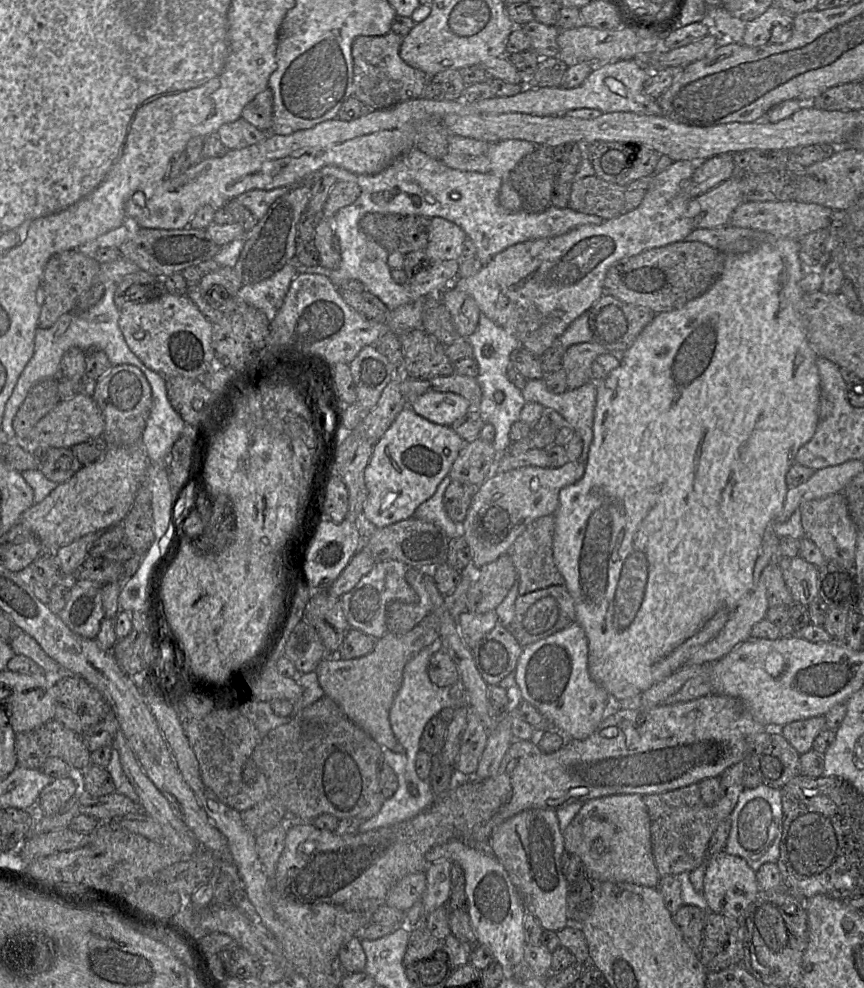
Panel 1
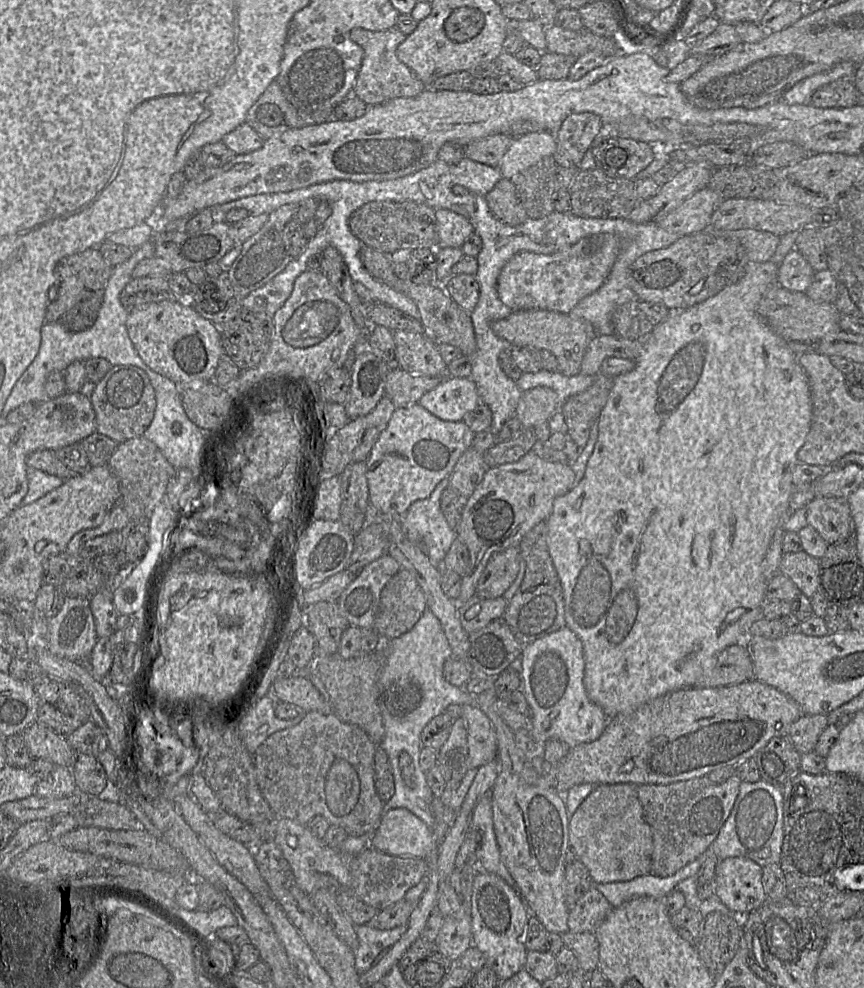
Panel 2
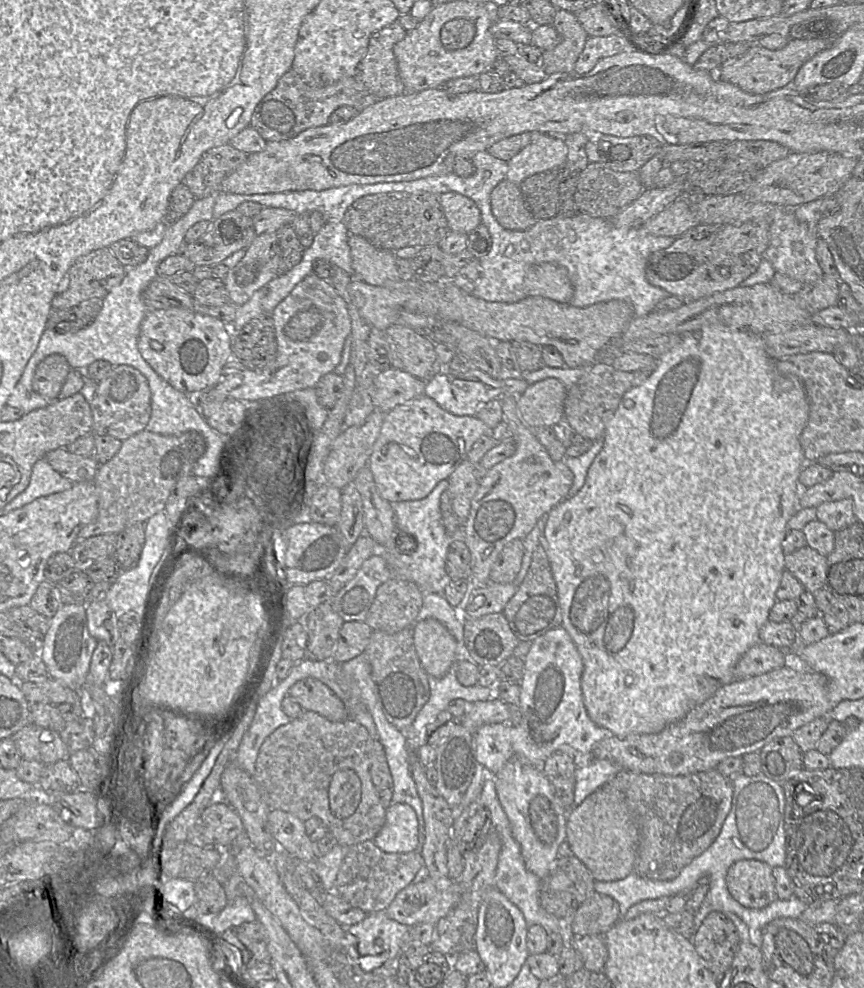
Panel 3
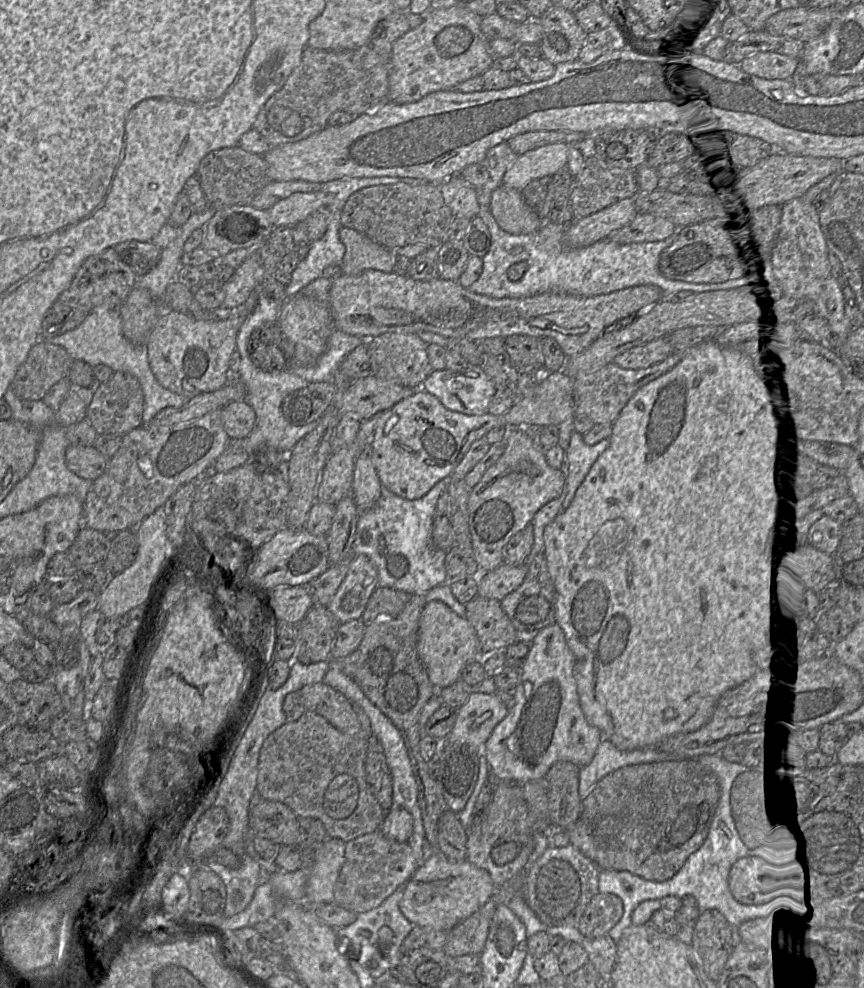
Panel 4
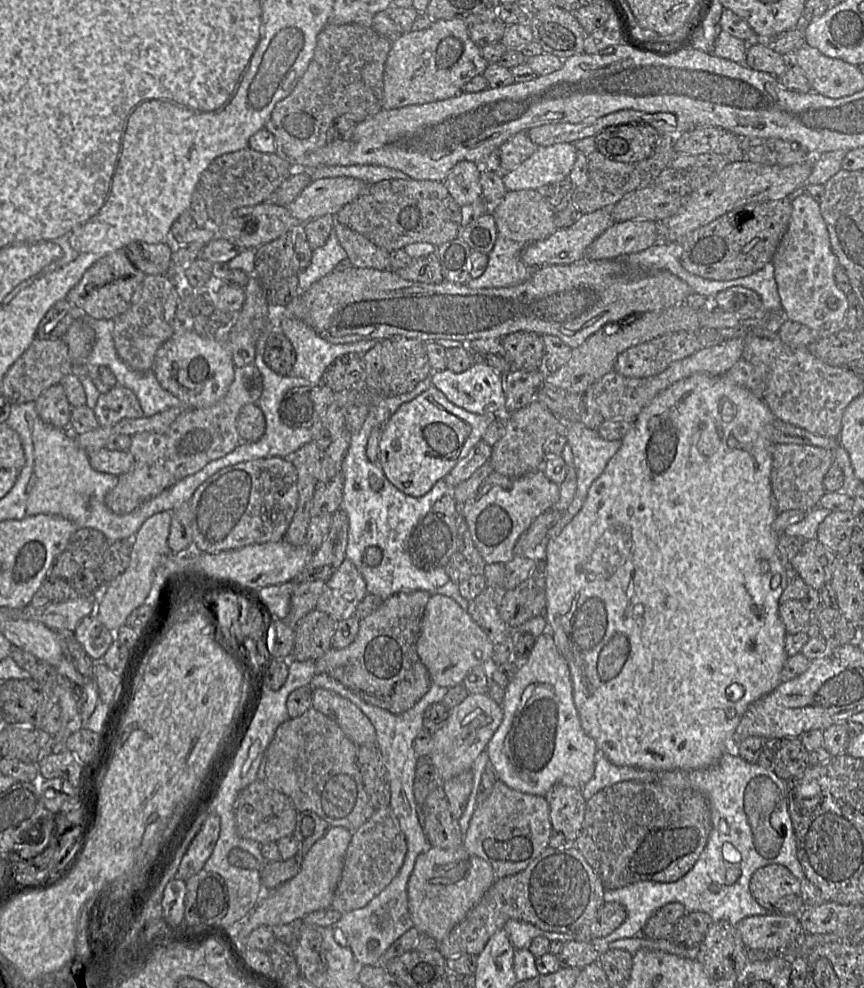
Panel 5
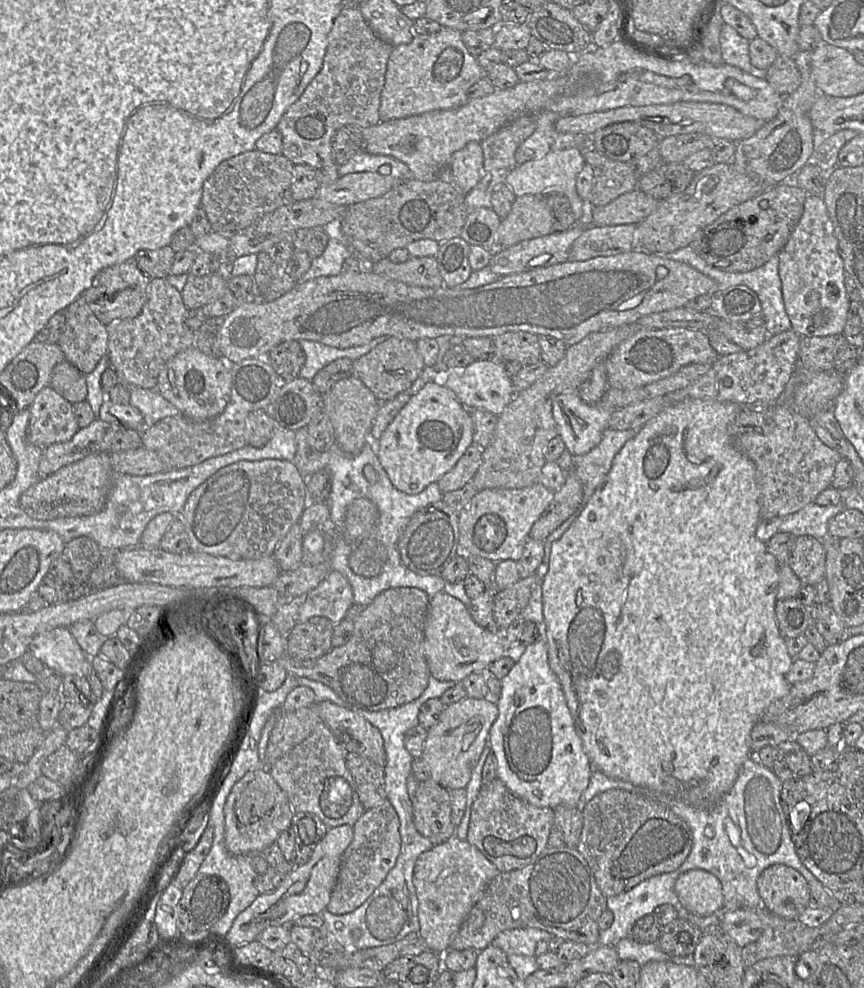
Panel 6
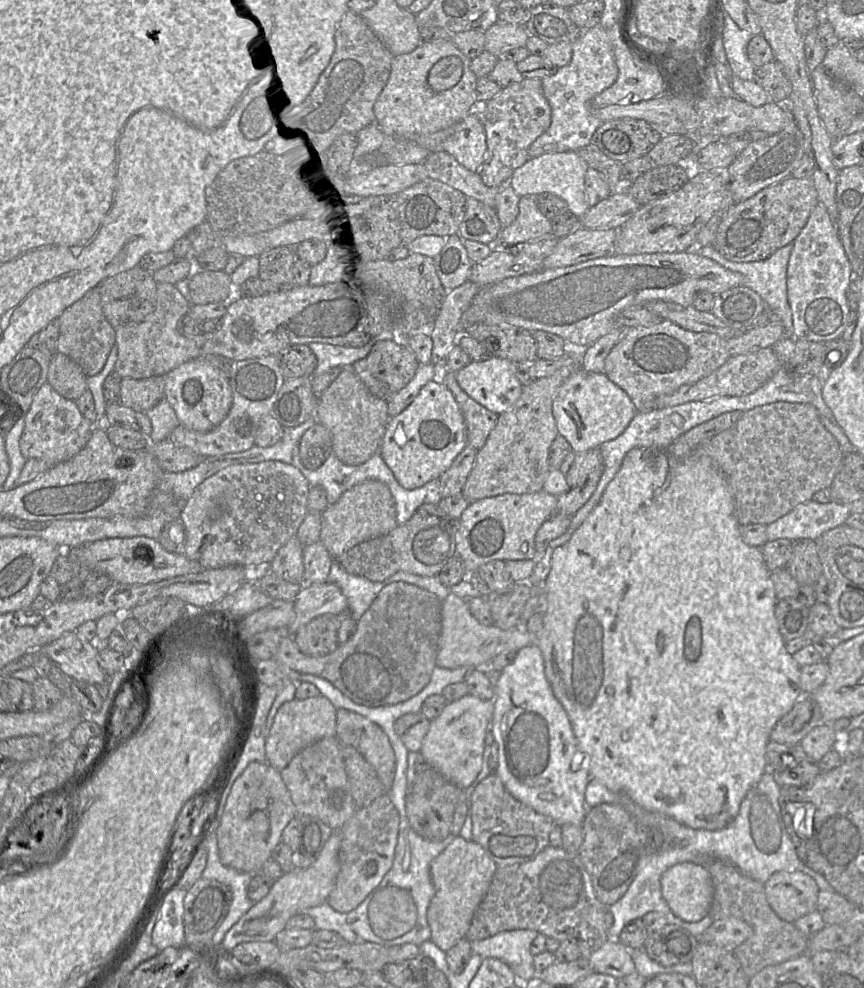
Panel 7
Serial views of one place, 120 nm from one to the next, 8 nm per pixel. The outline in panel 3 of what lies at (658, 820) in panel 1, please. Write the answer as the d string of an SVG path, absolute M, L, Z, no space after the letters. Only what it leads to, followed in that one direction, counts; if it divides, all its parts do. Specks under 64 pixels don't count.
M717 769L695 773L691 775L684 775L684 776L644 774L644 773L631 772L628 770L621 770L614 776L614 778L608 781L606 785L617 789L624 795L625 801L630 809L635 824L638 828L639 840L638 840L638 845L637 845L637 850L636 850L636 855L634 860L633 872L639 875L640 877L651 879L651 880L673 880L680 874L680 872L684 867L686 867L696 857L700 856L704 851L706 851L713 844L713 842L721 832L723 823L732 807L732 798L733 798L732 777L722 775L720 772L717 771Z

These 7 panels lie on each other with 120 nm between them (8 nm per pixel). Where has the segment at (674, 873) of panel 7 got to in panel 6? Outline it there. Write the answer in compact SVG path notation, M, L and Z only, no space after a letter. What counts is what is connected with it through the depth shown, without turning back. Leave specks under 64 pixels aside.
M694 869L681 874L675 892L683 907L697 916L723 912L724 895L720 880L713 874Z

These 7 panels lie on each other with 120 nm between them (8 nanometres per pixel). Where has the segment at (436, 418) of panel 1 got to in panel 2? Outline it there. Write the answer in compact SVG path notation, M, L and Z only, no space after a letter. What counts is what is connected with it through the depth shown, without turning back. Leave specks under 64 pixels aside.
M448 376L426 392L418 403L441 420L459 422L481 401L477 386L470 377Z

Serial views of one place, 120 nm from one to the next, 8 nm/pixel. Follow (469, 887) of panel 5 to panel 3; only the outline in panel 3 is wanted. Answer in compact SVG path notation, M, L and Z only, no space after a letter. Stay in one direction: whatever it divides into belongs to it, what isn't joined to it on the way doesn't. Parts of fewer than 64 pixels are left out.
M427 877L400 891L386 909L386 914L410 928L423 923L435 925L455 908L460 896L459 884L450 878L433 880Z

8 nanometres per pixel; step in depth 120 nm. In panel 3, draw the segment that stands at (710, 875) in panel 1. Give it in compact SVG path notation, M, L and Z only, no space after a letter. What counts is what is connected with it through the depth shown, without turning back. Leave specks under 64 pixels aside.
M743 859L731 865L726 876L732 897L749 909L761 909L779 899L773 868L756 859Z

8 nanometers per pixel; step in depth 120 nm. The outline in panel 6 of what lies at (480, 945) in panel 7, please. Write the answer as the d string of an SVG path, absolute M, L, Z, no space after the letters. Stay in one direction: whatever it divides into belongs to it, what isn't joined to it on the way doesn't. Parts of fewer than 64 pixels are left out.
M535 928L511 929L498 934L491 945L502 949L507 955L534 957L537 943L541 940L549 942L552 936L555 935Z

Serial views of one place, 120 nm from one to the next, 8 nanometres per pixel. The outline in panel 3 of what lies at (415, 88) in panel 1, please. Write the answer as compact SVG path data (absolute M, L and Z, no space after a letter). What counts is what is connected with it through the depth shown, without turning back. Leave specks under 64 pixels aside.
M398 20L373 33L367 52L359 64L359 79L380 99L406 93L393 51L394 45L406 34L407 31Z

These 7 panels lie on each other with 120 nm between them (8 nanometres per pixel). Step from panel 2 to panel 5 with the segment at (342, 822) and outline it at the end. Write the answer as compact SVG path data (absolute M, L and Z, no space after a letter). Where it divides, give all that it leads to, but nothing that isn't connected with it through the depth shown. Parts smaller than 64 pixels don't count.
M311 707L300 717L289 719L277 728L266 750L265 782L288 796L298 812L312 811L331 827L344 827L354 833L376 811L364 788L357 763L358 749L335 721Z

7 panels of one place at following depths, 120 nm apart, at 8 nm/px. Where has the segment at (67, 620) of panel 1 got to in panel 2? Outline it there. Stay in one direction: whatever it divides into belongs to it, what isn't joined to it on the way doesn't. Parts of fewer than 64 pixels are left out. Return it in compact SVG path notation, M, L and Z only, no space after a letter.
M66 597L60 611L48 619L44 645L58 657L86 663L97 639L90 599Z

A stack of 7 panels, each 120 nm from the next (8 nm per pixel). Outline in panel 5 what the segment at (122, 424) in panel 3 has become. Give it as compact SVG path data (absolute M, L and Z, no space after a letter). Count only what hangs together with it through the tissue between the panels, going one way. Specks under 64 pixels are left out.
M119 384L111 387L107 393L100 393L93 412L100 426L113 426L123 419L144 417L143 410L134 392Z

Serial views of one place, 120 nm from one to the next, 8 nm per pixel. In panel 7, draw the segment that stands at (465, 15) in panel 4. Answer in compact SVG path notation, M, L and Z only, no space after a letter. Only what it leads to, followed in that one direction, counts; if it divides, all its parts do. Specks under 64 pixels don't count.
M449 39L423 41L411 52L393 57L386 86L374 105L375 124L391 138L417 142L420 137L447 129L476 111L475 88L478 77L471 70L470 58Z

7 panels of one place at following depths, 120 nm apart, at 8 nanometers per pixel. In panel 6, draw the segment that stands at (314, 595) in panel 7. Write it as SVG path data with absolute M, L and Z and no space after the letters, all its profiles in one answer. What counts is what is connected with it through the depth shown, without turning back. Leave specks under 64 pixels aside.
M331 570L324 581L304 596L297 622L325 617L337 624L345 619L352 605L353 592L348 580L340 572Z

